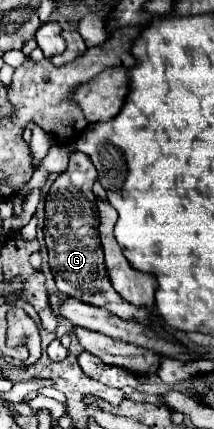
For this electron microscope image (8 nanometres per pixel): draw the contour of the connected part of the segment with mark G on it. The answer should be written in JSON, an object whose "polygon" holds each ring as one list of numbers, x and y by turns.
{"polygon":[[64,144,72,154,66,172,62,172,56,182,52,184,48,198,46,198,46,222,44,222,44,240,48,246,48,262,56,278,56,286,62,294,70,298,84,300,86,304,108,308,112,314,124,318,124,320,138,320,140,324,152,324,152,328,164,336,170,338,168,332,156,322,150,320,150,312,144,312,144,308,136,308,128,304,126,300,120,300,116,296,116,290,112,284,108,284,106,268,104,268,104,256,102,256,102,244,98,238,98,208,96,208,96,196,92,192,92,184,96,182,98,174,94,164,82,154,74,150,74,144]]}

